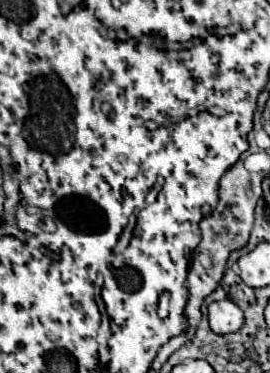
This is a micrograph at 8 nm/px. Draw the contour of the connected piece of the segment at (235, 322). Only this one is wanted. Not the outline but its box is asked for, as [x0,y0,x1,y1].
[208,300,244,334]

